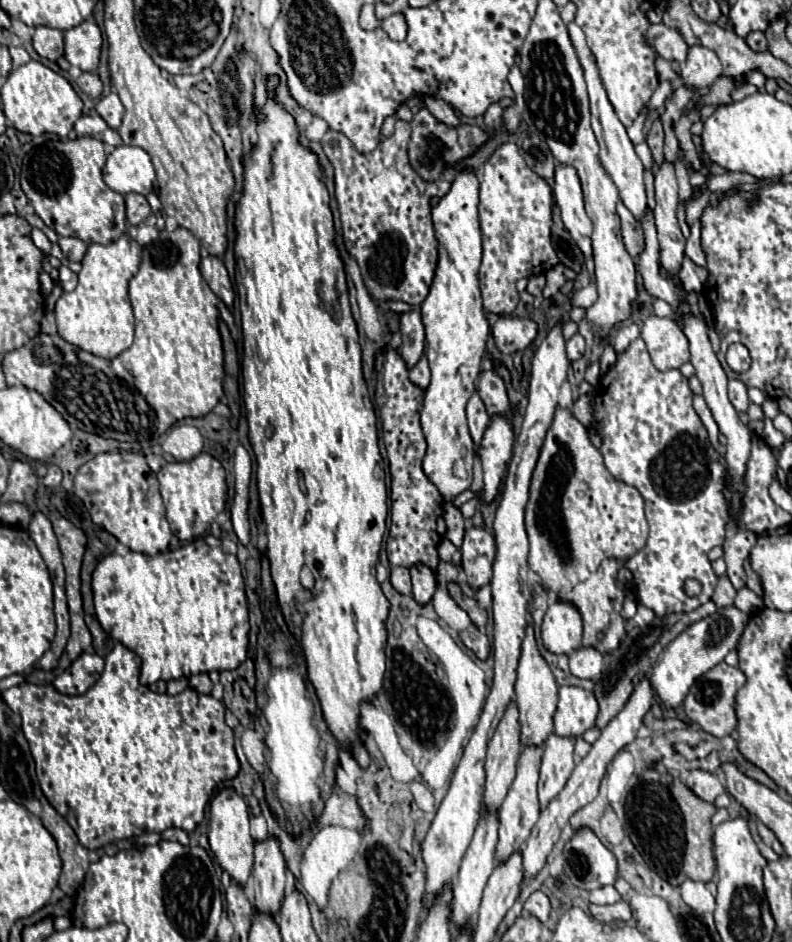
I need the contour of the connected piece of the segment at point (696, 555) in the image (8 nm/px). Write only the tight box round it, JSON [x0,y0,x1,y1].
[593,338,729,616]

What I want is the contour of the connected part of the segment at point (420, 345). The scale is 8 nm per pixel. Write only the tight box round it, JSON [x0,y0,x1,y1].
[399,310,425,368]

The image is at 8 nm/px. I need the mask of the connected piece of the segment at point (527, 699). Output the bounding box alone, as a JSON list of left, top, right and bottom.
[515,622,557,744]

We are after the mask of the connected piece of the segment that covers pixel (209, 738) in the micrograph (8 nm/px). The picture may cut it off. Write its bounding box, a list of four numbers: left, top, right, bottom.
[5,644,239,850]

